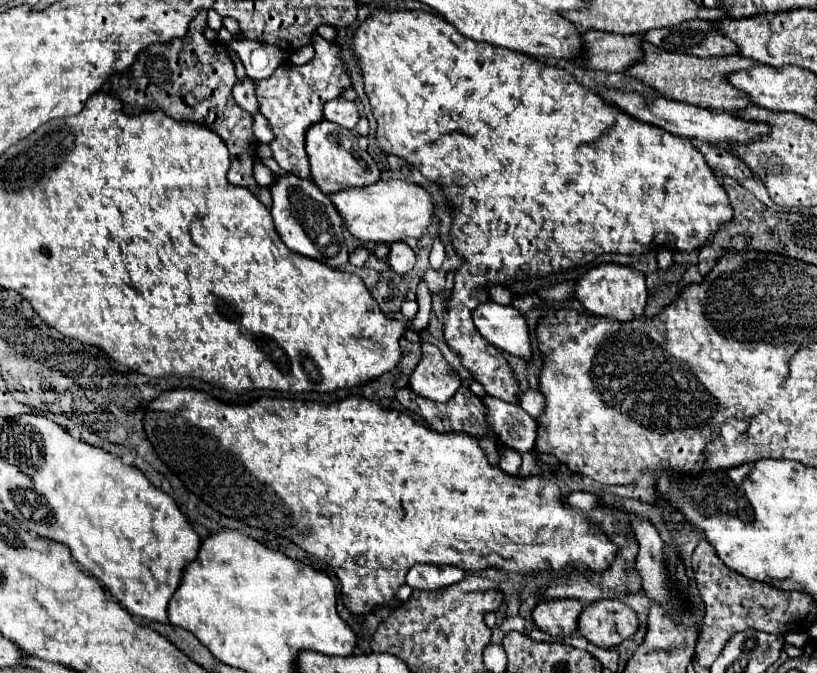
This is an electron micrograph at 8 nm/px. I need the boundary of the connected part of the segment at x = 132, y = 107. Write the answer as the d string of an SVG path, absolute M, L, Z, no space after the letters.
M199 10L199 14L191 20L191 26L183 38L175 38L169 44L151 44L141 54L137 54L133 66L119 74L113 74L105 86L107 92L113 92L115 98L123 100L123 110L127 114L139 114L143 110L161 108L171 118L203 122L213 132L217 132L231 152L231 170L229 182L249 188L267 208L271 206L271 194L267 188L257 190L257 182L253 178L253 162L257 156L259 142L253 136L251 124L253 118L245 116L245 112L235 104L231 96L231 88L235 86L235 68L225 48L219 42L207 42L203 36L203 28L207 24L207 12Z

